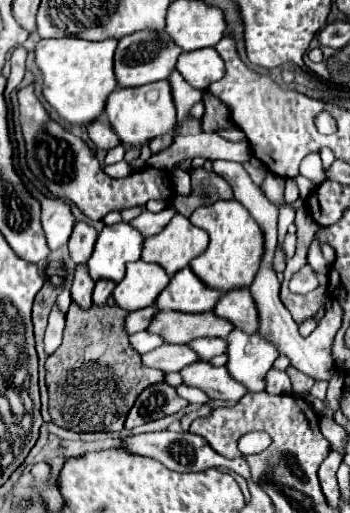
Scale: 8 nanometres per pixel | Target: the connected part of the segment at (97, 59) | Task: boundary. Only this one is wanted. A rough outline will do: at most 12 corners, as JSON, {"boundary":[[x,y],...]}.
{"boundary":[[40,40],[42,96],[70,124],[100,118],[116,40]]}

